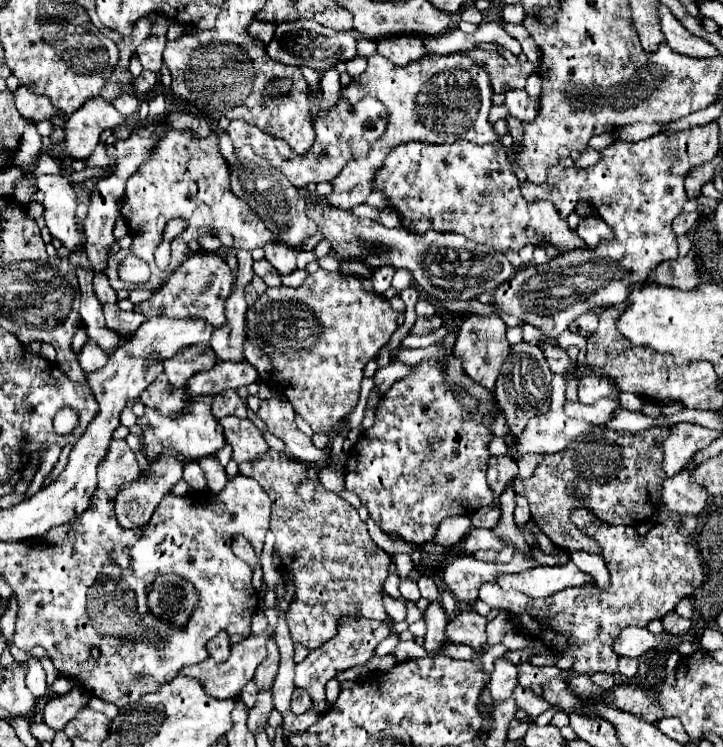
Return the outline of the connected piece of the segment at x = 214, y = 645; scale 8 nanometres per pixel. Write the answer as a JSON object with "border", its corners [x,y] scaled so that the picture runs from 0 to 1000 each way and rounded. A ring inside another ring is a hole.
{"border":[[[304,846],[296,857],[290,857],[288,873],[296,884],[313,884],[318,878],[318,851],[315,851],[315,846]]]}

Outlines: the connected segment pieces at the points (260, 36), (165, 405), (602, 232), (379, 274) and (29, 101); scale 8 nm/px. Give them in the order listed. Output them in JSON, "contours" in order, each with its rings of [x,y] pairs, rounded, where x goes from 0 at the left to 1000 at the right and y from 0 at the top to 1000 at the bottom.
{"contours":[[[[346,29],[340,37],[340,46],[346,51],[351,51],[360,59],[371,59],[371,54],[376,54],[376,43],[379,43],[379,32],[368,32],[368,29]]],[[[221,501],[196,527],[194,535],[207,544],[207,546],[219,546],[224,554],[241,554],[241,552],[252,552],[257,546],[257,538],[263,535],[260,530],[254,530],[254,522],[249,519],[238,519],[238,514],[232,511],[232,506],[227,501]]],[[[808,289],[808,292],[802,292],[797,313],[813,327],[813,332],[824,332],[833,319],[846,321],[846,311],[844,311],[841,300],[835,300],[835,295],[830,289]]],[[[534,353],[534,356],[526,356],[517,361],[517,369],[515,369],[515,380],[517,380],[517,388],[523,394],[531,394],[537,386],[539,386],[539,378],[542,378],[542,369],[545,369],[548,359]]],[[[25,118],[19,129],[22,129],[22,145],[36,161],[58,163],[66,161],[66,155],[72,155],[72,142],[66,139],[66,134],[39,123],[39,118]]]]}

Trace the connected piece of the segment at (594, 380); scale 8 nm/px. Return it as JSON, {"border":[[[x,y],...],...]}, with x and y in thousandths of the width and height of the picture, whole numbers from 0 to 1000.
{"border":[[[811,503],[811,506],[802,506],[799,535],[805,541],[822,541],[830,533],[855,535],[855,530],[858,530],[855,517],[846,514],[838,503]]]}

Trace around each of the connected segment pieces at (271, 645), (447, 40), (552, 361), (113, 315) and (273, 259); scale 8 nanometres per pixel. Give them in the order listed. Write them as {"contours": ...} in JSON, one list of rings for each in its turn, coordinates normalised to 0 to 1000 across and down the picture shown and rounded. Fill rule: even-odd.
{"contours":[[[[373,851],[371,854],[371,878],[354,894],[354,902],[351,902],[351,910],[357,916],[357,924],[365,924],[365,921],[376,918],[376,913],[379,913],[379,908],[385,902],[385,886],[387,886],[387,873],[385,873],[382,857]]],[[[620,40],[620,46],[603,48],[603,51],[586,51],[586,62],[595,72],[620,72],[639,64],[642,46],[633,40]]],[[[747,458],[744,461],[747,466],[750,466],[750,471],[752,471],[752,477],[755,477],[755,485],[761,487],[761,495],[763,498],[769,498],[769,501],[783,501],[783,498],[791,498],[791,501],[797,501],[797,490],[788,485],[788,479],[786,479],[786,474],[783,474],[783,469],[780,466],[775,466],[775,463],[769,463],[769,461],[763,461],[763,458]]],[[[144,407],[144,423],[149,439],[166,444],[169,450],[180,450],[202,428],[202,423],[194,423],[188,418],[169,418],[163,407]]],[[[373,324],[365,329],[368,348],[387,364],[387,367],[401,367],[409,361],[409,332],[398,332],[396,327],[387,324]]]]}

